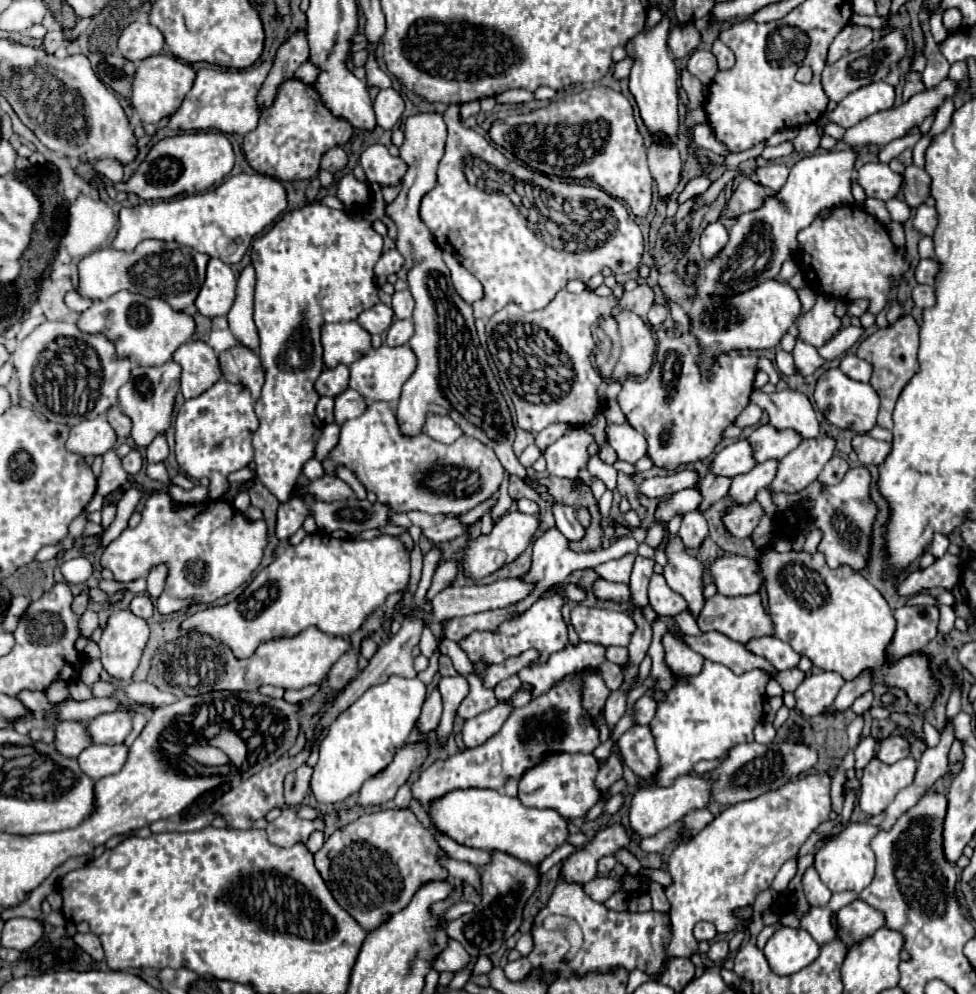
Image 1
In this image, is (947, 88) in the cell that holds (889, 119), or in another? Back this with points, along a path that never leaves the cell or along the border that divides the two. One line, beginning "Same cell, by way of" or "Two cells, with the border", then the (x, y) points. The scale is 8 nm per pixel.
Same cell, by way of (919, 99)

